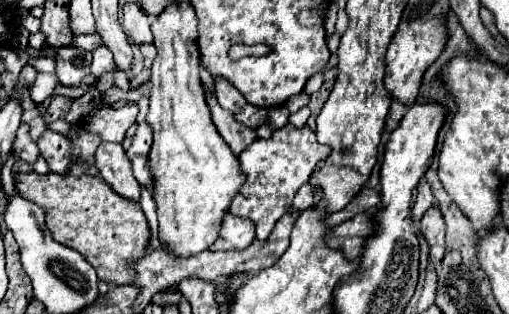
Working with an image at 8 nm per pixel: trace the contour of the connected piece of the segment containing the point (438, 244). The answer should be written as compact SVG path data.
M431 206L421 218L421 234L429 242L431 258L441 262L441 256L445 254L445 220L437 206Z

